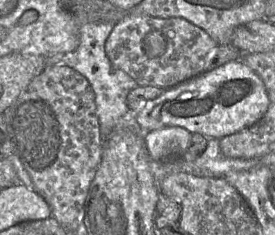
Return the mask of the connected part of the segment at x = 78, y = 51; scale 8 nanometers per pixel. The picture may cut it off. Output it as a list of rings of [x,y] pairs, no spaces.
[[[112,22],[84,24],[79,29],[79,45],[74,51],[59,53],[46,59],[47,64],[68,66],[88,80],[95,94],[95,104],[103,143],[117,127],[129,127],[130,110],[127,106],[127,95],[138,86],[131,76],[113,66],[105,53],[105,43],[114,25]]]

